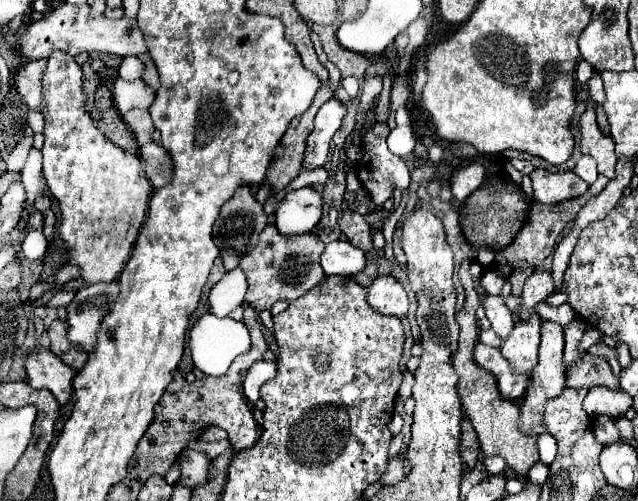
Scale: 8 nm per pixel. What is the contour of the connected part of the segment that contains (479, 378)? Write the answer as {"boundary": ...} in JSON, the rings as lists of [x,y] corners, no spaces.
{"boundary":[[[470,260],[462,262],[462,266],[458,270],[460,282],[462,282],[464,292],[466,292],[466,302],[464,302],[462,310],[456,312],[456,322],[460,326],[458,354],[454,358],[454,368],[460,376],[458,396],[462,400],[464,412],[470,416],[470,420],[472,420],[476,432],[478,432],[478,440],[480,440],[480,448],[482,448],[484,456],[500,454],[510,468],[514,468],[518,474],[526,476],[528,468],[534,462],[538,462],[538,448],[536,448],[538,434],[524,434],[520,430],[520,406],[516,402],[504,400],[500,396],[498,386],[496,386],[496,378],[490,372],[482,370],[474,362],[474,346],[478,344],[478,332],[480,332],[480,326],[478,326],[478,320],[476,320],[476,308],[480,306],[480,296],[474,290],[474,282],[472,282],[472,276],[470,276],[468,268],[470,268]]]}

